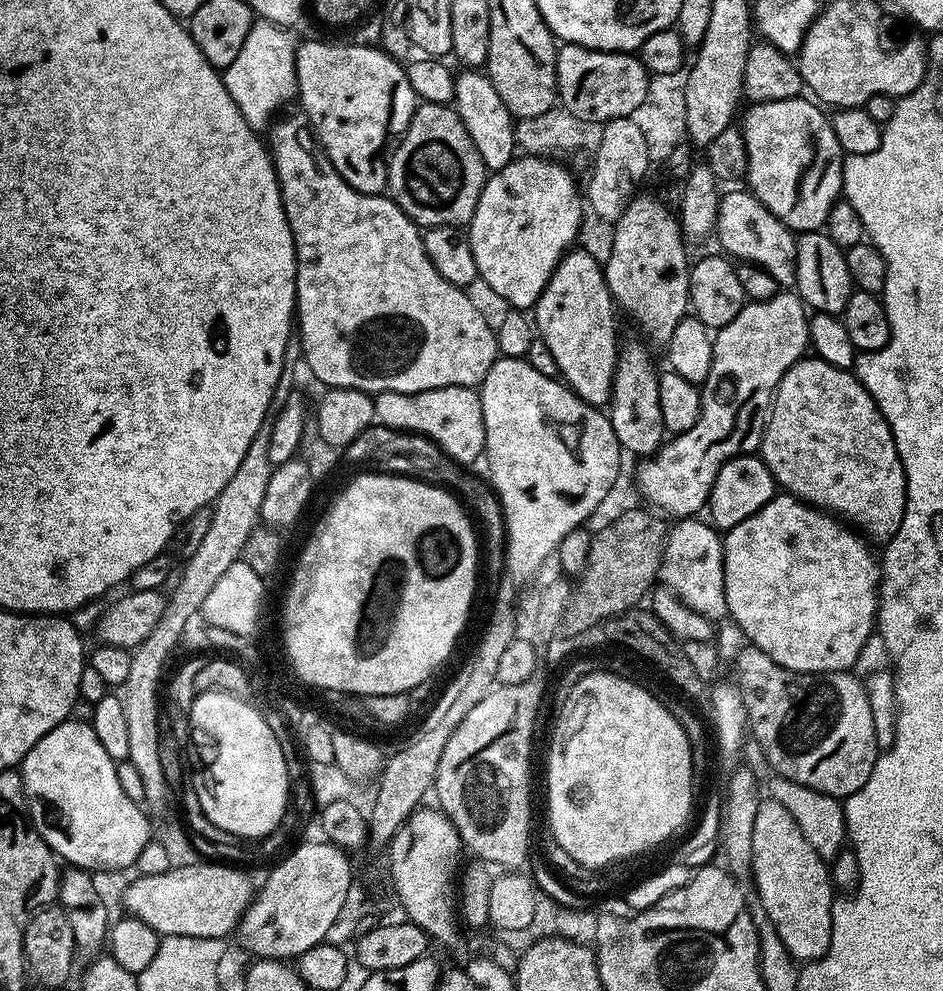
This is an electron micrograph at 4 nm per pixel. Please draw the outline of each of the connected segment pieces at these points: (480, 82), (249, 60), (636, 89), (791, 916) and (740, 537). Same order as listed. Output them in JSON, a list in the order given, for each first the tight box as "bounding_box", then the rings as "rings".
[{"bounding_box":[454,70,517,170],"rings":[[[464,70],[456,76],[456,99],[454,107],[462,118],[485,169],[495,170],[506,166],[517,155],[514,117],[502,102],[498,90],[494,90],[491,80],[480,70]]]},{"bounding_box":[223,19,298,129],"rings":[[[257,19],[250,34],[246,34],[246,42],[242,42],[242,50],[238,50],[238,58],[234,58],[234,62],[230,62],[230,66],[223,69],[224,85],[230,98],[234,98],[234,106],[242,110],[242,118],[246,118],[246,122],[254,129],[267,129],[273,123],[272,115],[291,96],[293,99],[297,95],[298,44],[297,41],[292,41],[292,36],[288,32],[291,31],[287,27],[272,24],[269,20]]]},{"bounding_box":[556,44,650,125],"rings":[[[564,44],[556,53],[556,90],[559,103],[574,118],[604,125],[608,120],[632,117],[646,98],[650,74],[639,55],[599,52],[580,44]]]},{"bounding_box":[751,798,834,962],"rings":[[[769,798],[757,803],[754,814],[754,834],[752,835],[752,875],[751,883],[756,883],[754,895],[762,902],[762,910],[774,922],[774,930],[778,930],[778,938],[790,950],[797,962],[821,960],[830,946],[832,933],[832,904],[834,901],[834,885],[830,875],[829,865],[821,858],[794,822],[794,817],[782,806]]]},{"bounding_box":[722,494,882,674],"rings":[[[777,494],[762,510],[746,518],[746,522],[727,529],[722,539],[728,616],[736,619],[748,639],[745,641],[795,672],[823,674],[853,667],[878,624],[878,589],[882,575],[877,553],[875,556],[868,549],[869,541],[859,531],[796,496]]]}]

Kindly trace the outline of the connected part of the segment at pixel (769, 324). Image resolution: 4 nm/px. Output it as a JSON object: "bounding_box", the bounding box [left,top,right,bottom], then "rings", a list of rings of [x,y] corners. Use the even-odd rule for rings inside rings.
{"bounding_box":[636,290,810,518],"rings":[[[780,290],[768,300],[745,303],[738,318],[715,333],[712,341],[714,362],[706,382],[700,388],[702,410],[698,422],[690,430],[673,435],[660,445],[657,452],[639,461],[636,484],[640,487],[641,494],[653,504],[648,503],[653,509],[664,514],[669,512],[672,518],[692,518],[703,513],[708,495],[712,493],[714,478],[718,478],[718,470],[722,470],[722,466],[730,458],[752,454],[759,449],[776,387],[780,385],[784,372],[790,370],[790,366],[805,355],[810,344],[809,317],[804,316],[804,312],[806,313],[805,305],[795,291]]]}

